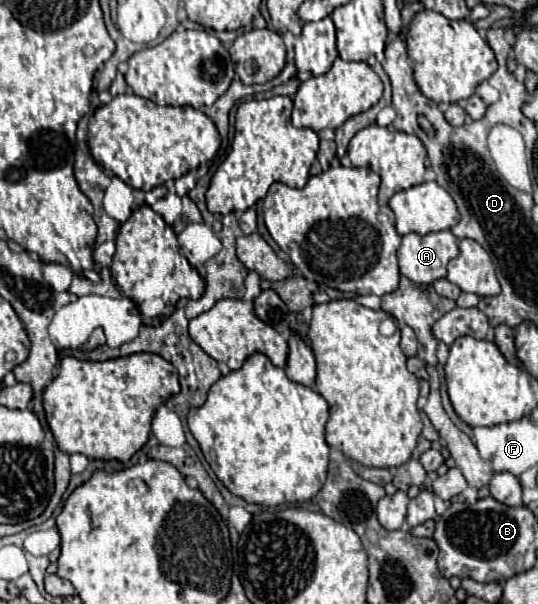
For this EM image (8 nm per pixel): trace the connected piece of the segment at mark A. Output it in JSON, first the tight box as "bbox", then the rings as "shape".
{"bbox":[397,231,457,283],"shape":[[[451,231],[403,235],[397,251],[401,275],[413,283],[433,283],[447,275],[447,263],[457,257],[457,237]]]}

